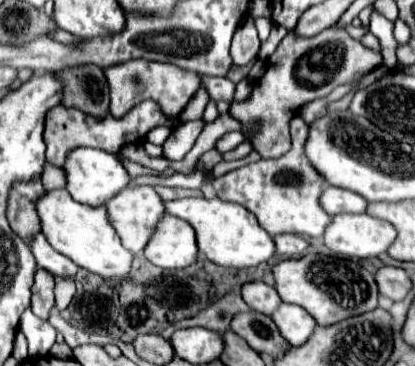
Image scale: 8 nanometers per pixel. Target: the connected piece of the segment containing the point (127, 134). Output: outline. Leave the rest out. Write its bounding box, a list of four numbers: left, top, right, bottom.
[44,101,174,167]

